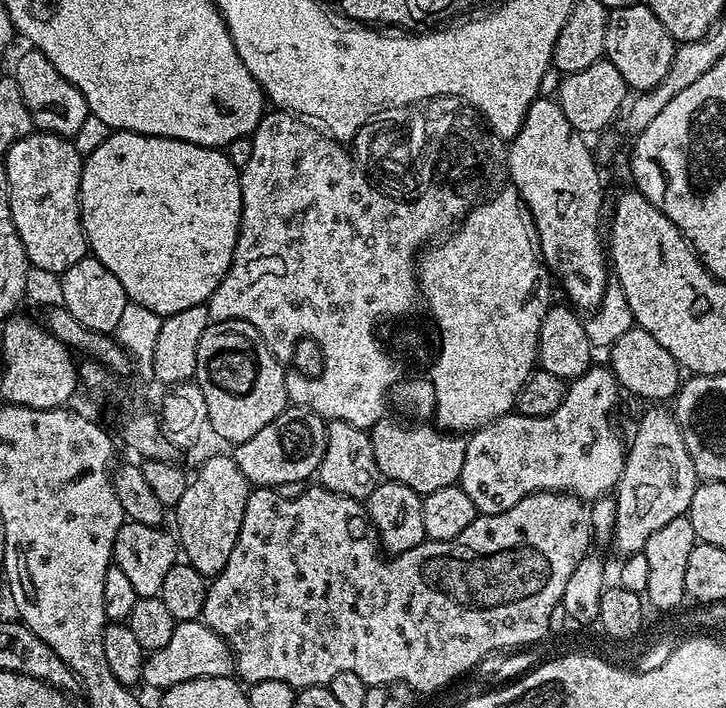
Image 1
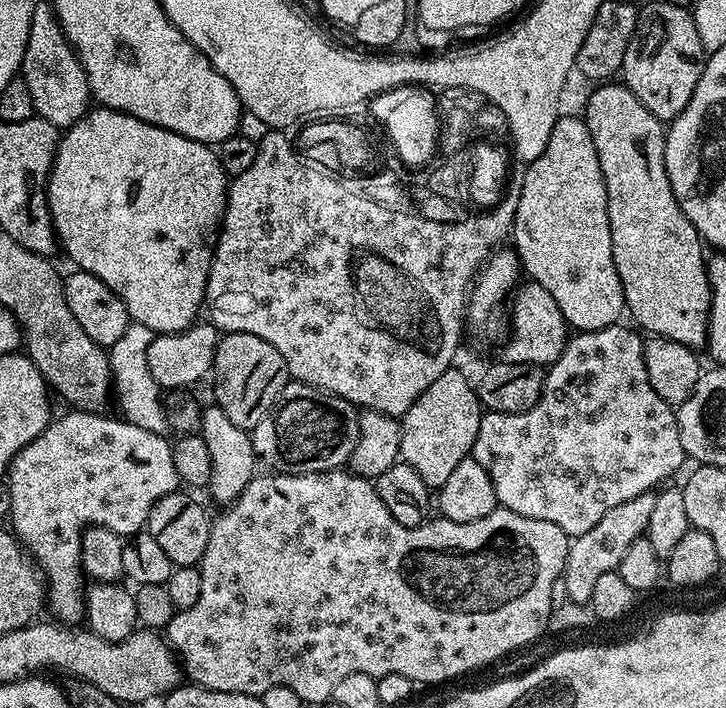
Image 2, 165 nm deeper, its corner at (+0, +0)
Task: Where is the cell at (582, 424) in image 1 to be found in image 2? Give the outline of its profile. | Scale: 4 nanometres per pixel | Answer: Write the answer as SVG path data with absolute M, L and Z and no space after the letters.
M620 327L599 328L593 332L577 331L569 339L560 357L547 369L544 389L538 403L530 406L530 410L515 412L514 414L485 411L480 418L478 438L474 438L474 446L470 453L471 459L476 460L478 466L482 466L482 470L486 470L486 474L490 474L490 482L494 484L494 494L499 507L508 508L514 514L522 514L526 518L538 518L546 522L554 522L554 526L561 528L569 538L586 534L586 530L594 530L594 526L598 526L598 522L602 522L602 514L606 514L606 510L614 510L614 506L625 504L634 498L651 493L657 486L671 481L668 479L683 464L686 464L684 447L682 446L682 438L678 434L678 422L673 405L658 398L654 386L650 386L650 378L646 374L644 340L641 333L639 331L636 331L637 333L631 332L628 328Z

